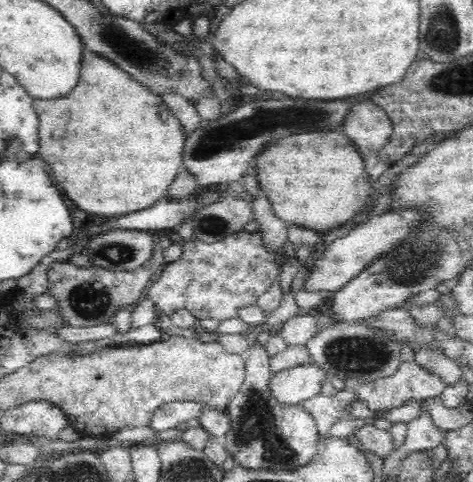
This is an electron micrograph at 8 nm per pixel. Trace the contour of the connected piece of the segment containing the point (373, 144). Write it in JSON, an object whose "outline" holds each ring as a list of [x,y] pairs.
{"outline":[[[371,101],[353,103],[345,115],[342,131],[360,153],[381,151],[394,133],[387,112]]]}

